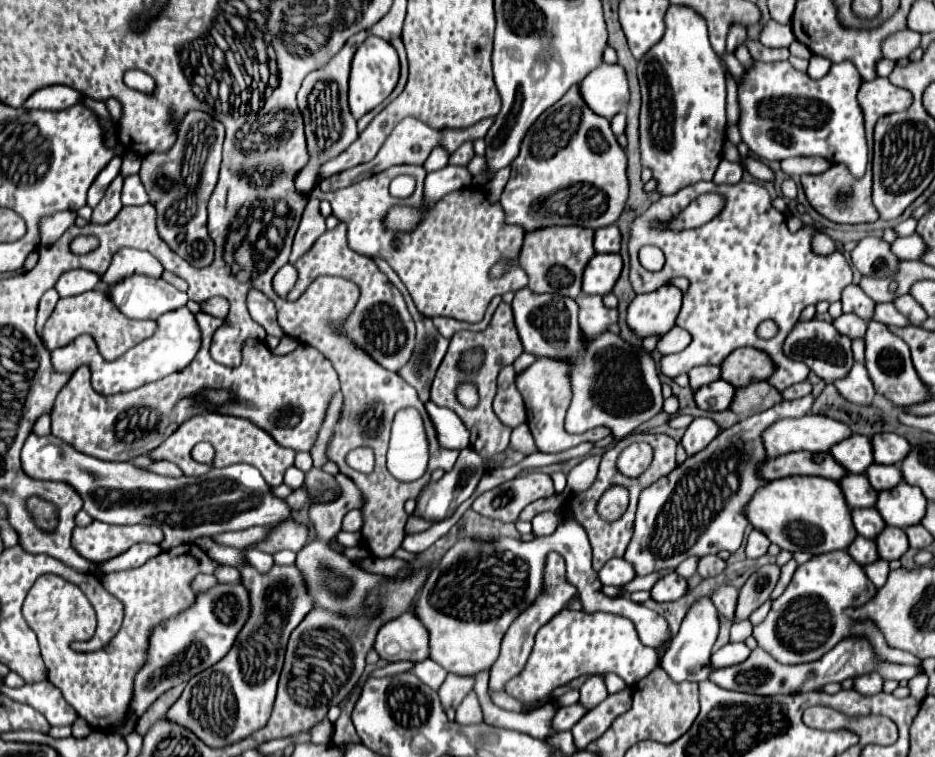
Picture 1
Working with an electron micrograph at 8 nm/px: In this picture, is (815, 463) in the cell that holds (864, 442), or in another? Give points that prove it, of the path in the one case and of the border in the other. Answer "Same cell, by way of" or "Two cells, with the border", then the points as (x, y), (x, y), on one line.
Two cells, with the border (830, 451), (832, 453), (832, 456), (834, 456), (834, 458), (842, 466), (844, 466), (844, 468), (846, 468), (846, 470), (849, 473)

